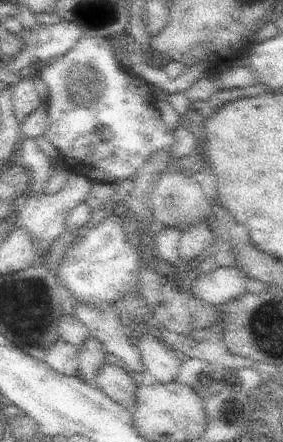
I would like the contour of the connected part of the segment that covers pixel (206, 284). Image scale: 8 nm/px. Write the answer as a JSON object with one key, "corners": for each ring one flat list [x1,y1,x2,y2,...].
{"corners":[[216,268,210,274,202,272,198,276,198,280,192,286,192,294,210,306,228,304,230,300,236,300,246,292,248,278,250,276,244,268]]}

